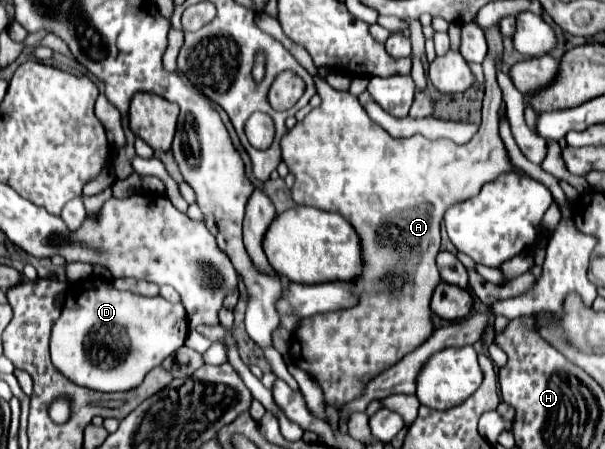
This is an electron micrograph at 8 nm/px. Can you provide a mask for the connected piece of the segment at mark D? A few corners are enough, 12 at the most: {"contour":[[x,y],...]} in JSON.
{"contour":[[71,283],[51,361],[117,393],[177,351],[185,307]]}

